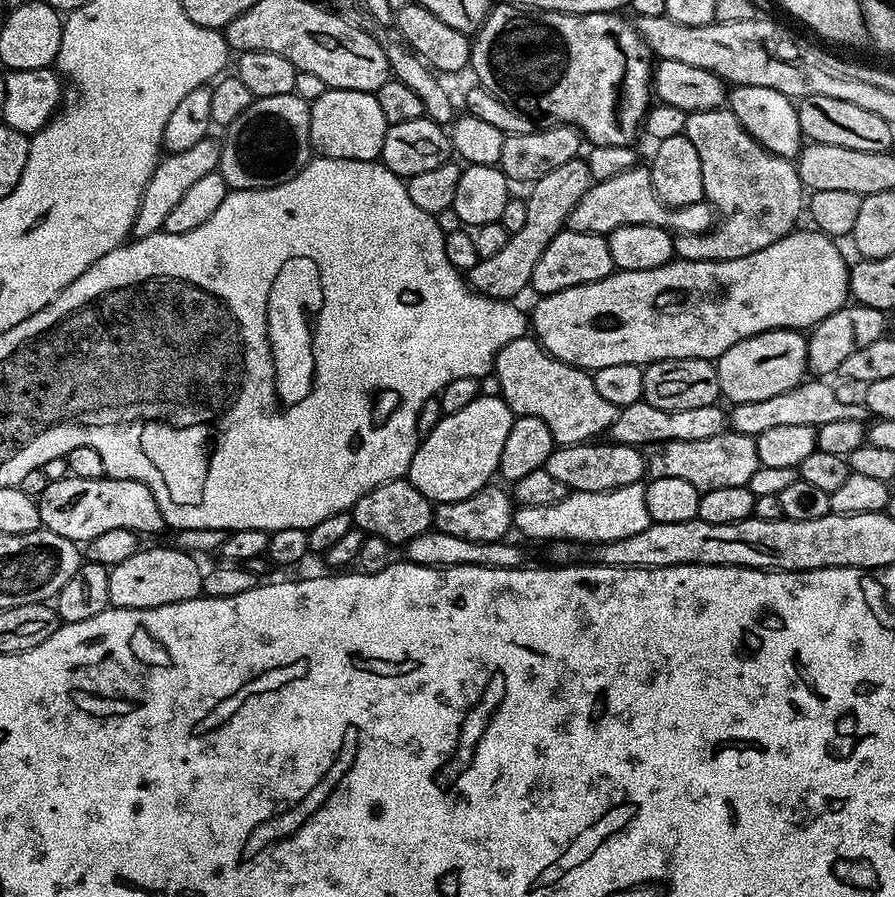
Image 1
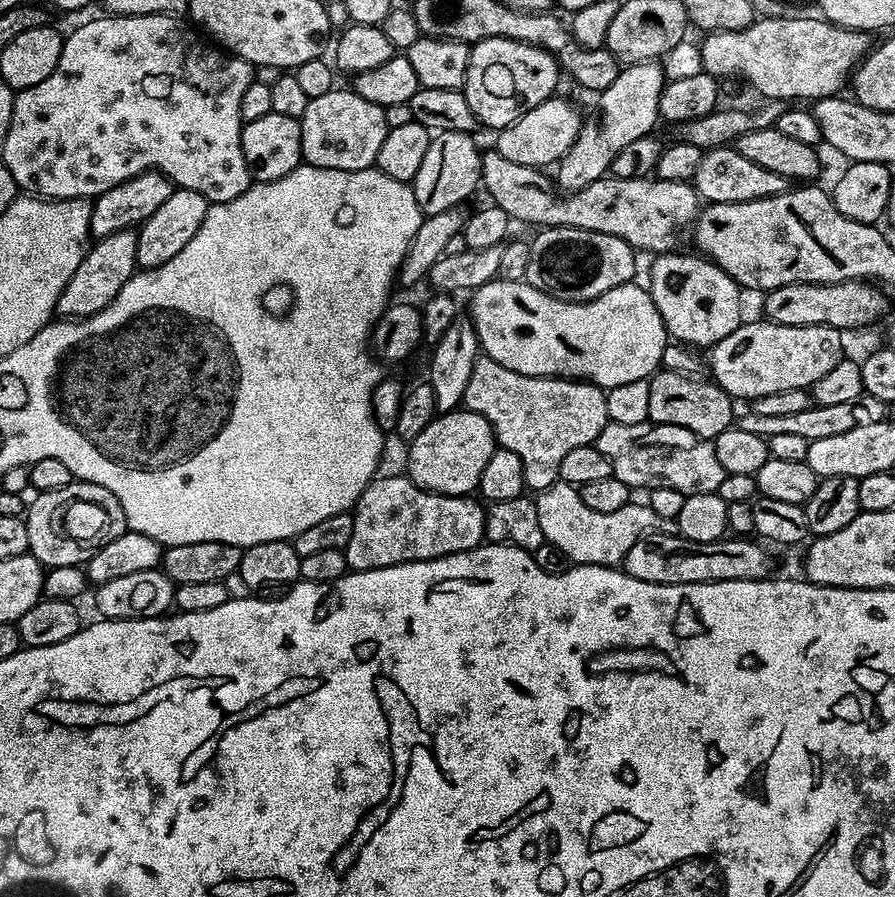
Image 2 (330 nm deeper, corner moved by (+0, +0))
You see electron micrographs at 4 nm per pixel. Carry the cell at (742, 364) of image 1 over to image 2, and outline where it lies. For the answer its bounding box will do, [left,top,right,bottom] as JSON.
[710,318,845,402]

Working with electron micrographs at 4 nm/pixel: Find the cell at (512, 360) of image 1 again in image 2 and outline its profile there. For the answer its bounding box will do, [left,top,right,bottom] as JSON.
[463,354,609,494]

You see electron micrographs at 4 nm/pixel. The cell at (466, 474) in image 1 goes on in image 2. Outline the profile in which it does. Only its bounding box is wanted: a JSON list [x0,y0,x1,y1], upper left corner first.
[406,410,497,496]

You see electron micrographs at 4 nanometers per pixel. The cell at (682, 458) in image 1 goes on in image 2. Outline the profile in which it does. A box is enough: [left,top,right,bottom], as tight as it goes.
[595,422,726,497]

